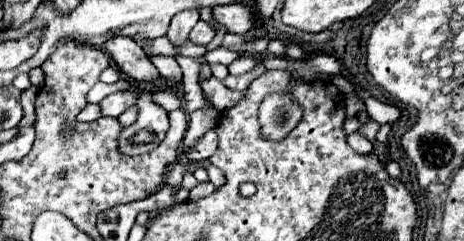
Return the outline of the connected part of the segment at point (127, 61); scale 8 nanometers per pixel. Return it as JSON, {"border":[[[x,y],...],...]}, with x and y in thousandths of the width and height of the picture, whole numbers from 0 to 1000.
{"border":[[[272,145],[241,154],[220,187],[220,203],[241,228],[250,270],[276,328],[328,336],[345,311],[341,286],[328,270],[323,237],[306,212],[306,195],[284,154]]]}

